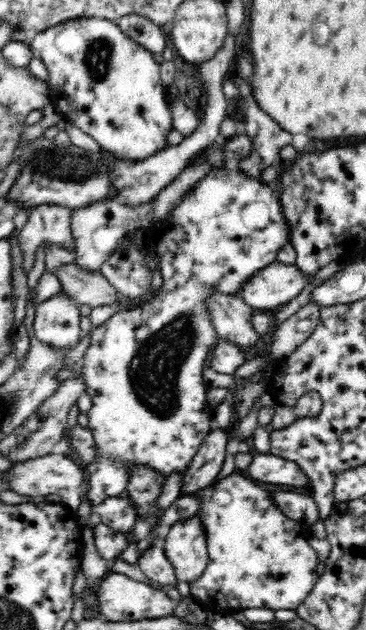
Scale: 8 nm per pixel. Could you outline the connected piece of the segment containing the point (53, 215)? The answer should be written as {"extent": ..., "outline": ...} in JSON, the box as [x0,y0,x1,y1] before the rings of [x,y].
{"extent":[19,203,73,272],"outline":[[[39,203],[30,210],[27,224],[19,232],[25,272],[31,269],[37,246],[44,240],[73,252],[70,222],[71,209],[66,206]]]}

